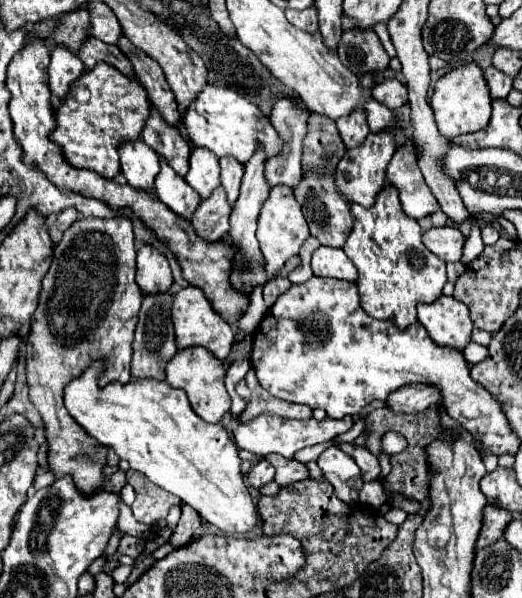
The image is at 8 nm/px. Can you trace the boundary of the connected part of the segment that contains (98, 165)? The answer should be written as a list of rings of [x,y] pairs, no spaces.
[[[100,62],[94,70],[86,70],[78,80],[70,84],[68,94],[56,110],[56,128],[50,140],[60,146],[64,160],[74,168],[94,170],[104,178],[114,178],[120,170],[118,144],[124,136],[140,136],[144,120],[148,118],[148,94],[140,82],[130,80],[114,66]]]

